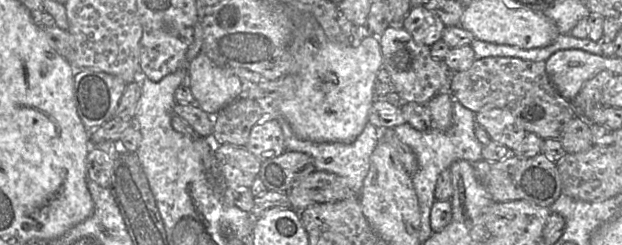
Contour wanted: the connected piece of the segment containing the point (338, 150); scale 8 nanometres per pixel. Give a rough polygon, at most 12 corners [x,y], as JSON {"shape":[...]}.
{"shape":[[277,116],[287,151],[342,177],[359,199],[380,130],[368,122],[351,143],[300,139]]}

